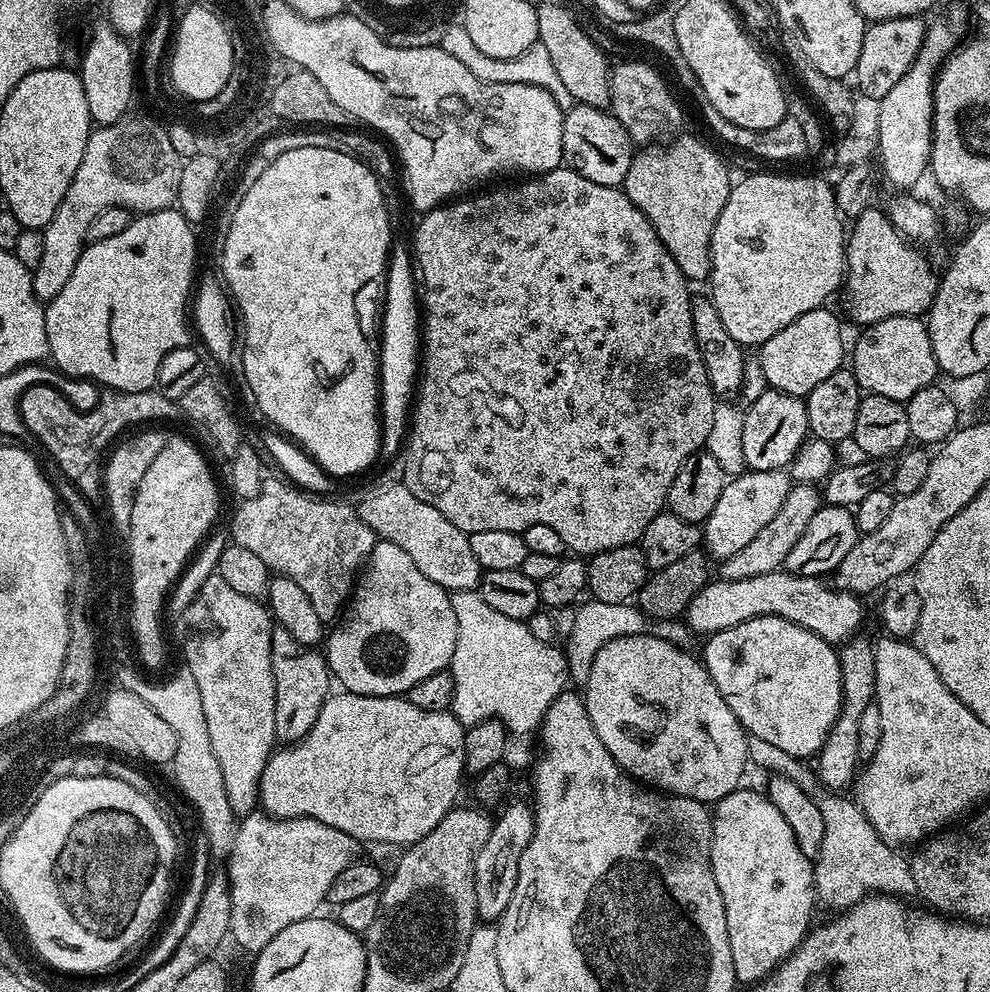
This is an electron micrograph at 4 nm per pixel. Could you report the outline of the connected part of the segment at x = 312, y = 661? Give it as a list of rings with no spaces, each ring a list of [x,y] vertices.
[[[273,627],[270,642],[270,662],[276,679],[274,694],[274,730],[281,745],[296,744],[310,732],[310,726],[318,722],[318,714],[334,688],[334,680],[328,670],[323,651],[311,644],[304,644],[290,630]]]

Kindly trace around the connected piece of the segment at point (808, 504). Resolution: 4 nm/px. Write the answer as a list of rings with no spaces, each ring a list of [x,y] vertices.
[[[793,483],[792,493],[786,498],[782,510],[778,510],[778,514],[774,514],[770,523],[744,549],[738,550],[738,554],[730,554],[730,558],[726,558],[719,565],[719,579],[755,578],[757,574],[770,574],[783,569],[786,554],[790,554],[790,550],[794,550],[798,538],[802,538],[806,526],[810,526],[810,518],[814,518],[817,508],[821,507],[821,504],[822,492],[817,485]]]

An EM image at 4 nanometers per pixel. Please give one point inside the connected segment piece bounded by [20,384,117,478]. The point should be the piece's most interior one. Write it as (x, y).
(65, 432)

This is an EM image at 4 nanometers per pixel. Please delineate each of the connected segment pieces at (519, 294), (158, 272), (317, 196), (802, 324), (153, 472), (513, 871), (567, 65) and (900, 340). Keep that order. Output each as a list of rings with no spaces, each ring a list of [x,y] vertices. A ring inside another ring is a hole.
[[[561,166],[543,172],[541,176],[532,176],[524,185],[512,184],[509,188],[496,188],[493,192],[481,191],[479,194],[469,195],[467,198],[456,198],[438,208],[432,208],[419,217],[420,225],[416,228],[416,237],[410,240],[414,249],[414,264],[418,269],[419,279],[422,282],[422,344],[428,347],[428,376],[419,373],[418,386],[415,389],[414,402],[420,405],[420,412],[411,409],[410,422],[416,426],[416,436],[406,436],[406,447],[403,449],[404,476],[402,482],[414,494],[414,498],[422,498],[422,502],[430,502],[438,514],[446,514],[458,530],[469,534],[478,530],[510,530],[523,534],[530,526],[551,526],[562,537],[565,549],[569,553],[579,554],[584,558],[591,558],[602,550],[614,550],[618,546],[636,544],[640,535],[650,526],[650,522],[659,512],[665,511],[668,502],[670,482],[674,482],[674,474],[682,470],[682,462],[690,458],[690,454],[701,451],[708,443],[710,426],[714,426],[714,410],[718,403],[718,397],[712,391],[710,378],[706,366],[702,362],[702,354],[694,342],[694,322],[690,318],[693,293],[688,292],[689,281],[685,280],[682,270],[678,270],[678,262],[666,250],[666,246],[658,238],[650,218],[642,214],[634,202],[624,193],[623,187],[598,186],[598,182],[590,182],[590,178],[582,178],[573,168]]]
[[[170,207],[157,212],[146,212],[137,215],[130,222],[130,226],[126,226],[126,230],[122,230],[110,238],[102,238],[102,242],[88,244],[81,252],[74,270],[70,273],[70,279],[66,282],[66,286],[62,286],[62,290],[58,290],[55,298],[47,301],[44,310],[48,355],[51,363],[66,376],[91,380],[108,390],[146,392],[155,389],[158,366],[162,366],[162,358],[166,358],[166,354],[170,354],[170,350],[187,348],[190,344],[190,340],[188,340],[188,328],[190,332],[190,297],[194,292],[194,278],[192,280],[192,275],[195,273],[197,275],[198,272],[196,251],[191,248],[191,244],[196,240],[198,240],[198,236],[193,225],[189,224],[187,218],[179,210]]]
[[[294,149],[286,154],[282,154],[276,161],[270,161],[264,170],[257,174],[257,180],[247,190],[242,202],[238,204],[238,210],[232,215],[232,220],[227,224],[228,233],[225,236],[224,249],[220,256],[220,270],[222,273],[223,283],[226,285],[227,291],[230,293],[231,299],[234,301],[235,307],[238,309],[238,320],[242,325],[244,323],[244,342],[242,338],[242,348],[244,344],[244,380],[248,383],[248,388],[252,391],[252,396],[256,399],[256,404],[260,407],[260,412],[269,420],[267,422],[273,429],[279,430],[284,436],[291,438],[301,448],[308,453],[309,456],[316,461],[333,478],[339,476],[349,476],[350,478],[356,476],[356,470],[361,465],[369,462],[369,457],[373,455],[373,449],[376,448],[376,428],[373,417],[378,412],[378,356],[372,348],[368,345],[368,336],[364,333],[364,328],[360,325],[360,316],[356,313],[356,295],[360,292],[360,287],[363,284],[368,284],[371,280],[378,279],[385,273],[386,265],[389,262],[390,245],[393,243],[394,236],[392,236],[392,224],[390,221],[390,213],[381,208],[380,192],[378,190],[378,182],[376,181],[376,174],[363,164],[361,161],[355,160],[351,156],[342,153],[325,152],[324,149]]]
[[[825,306],[806,310],[806,314],[794,318],[790,326],[778,330],[774,338],[759,345],[758,363],[767,387],[806,398],[814,386],[820,385],[823,380],[830,378],[830,374],[834,374],[834,370],[841,368],[846,360],[844,332],[840,329],[839,318],[830,309]]]
[[[165,439],[158,458],[150,462],[150,470],[139,473],[140,485],[134,498],[134,506],[130,514],[130,528],[127,542],[127,556],[132,560],[132,569],[134,569],[134,615],[136,615],[136,636],[140,636],[140,644],[134,648],[135,655],[140,656],[140,660],[148,668],[160,668],[164,664],[164,628],[160,625],[160,615],[166,612],[166,597],[171,593],[175,583],[180,579],[180,573],[184,571],[186,565],[191,561],[194,553],[199,549],[202,541],[213,531],[212,523],[216,520],[216,511],[220,508],[220,496],[216,493],[216,480],[212,477],[212,472],[208,469],[208,464],[204,461],[204,456],[188,440]]]
[[[513,799],[499,809],[493,819],[490,838],[478,850],[474,862],[474,898],[476,899],[476,915],[481,921],[496,922],[500,915],[510,906],[510,898],[514,898],[514,886],[518,882],[518,862],[522,858],[522,850],[530,842],[534,834],[536,813],[531,803]]]
[[[552,2],[537,5],[537,41],[549,51],[550,62],[570,91],[575,103],[605,109],[610,102],[610,63],[599,46],[578,26],[575,18],[562,6]]]
[[[895,316],[869,324],[850,348],[850,367],[865,393],[907,402],[938,376],[928,325],[919,316]]]

